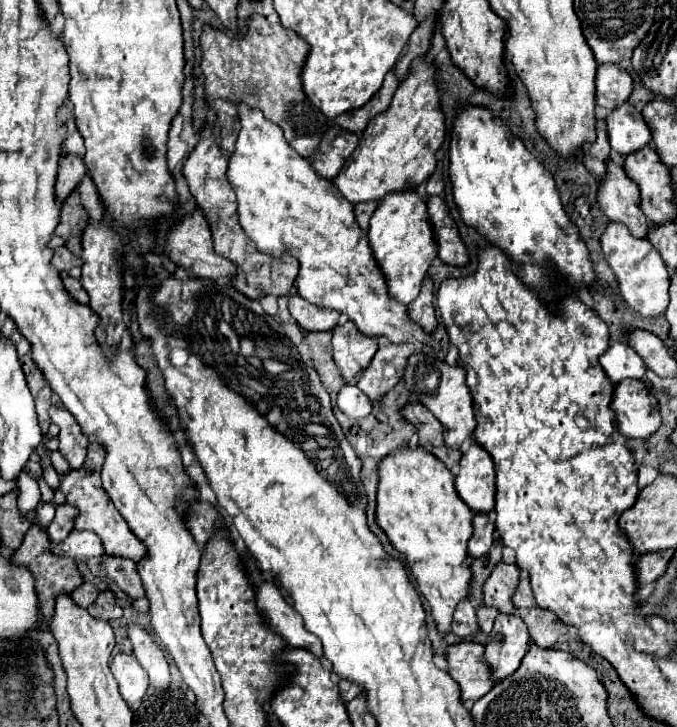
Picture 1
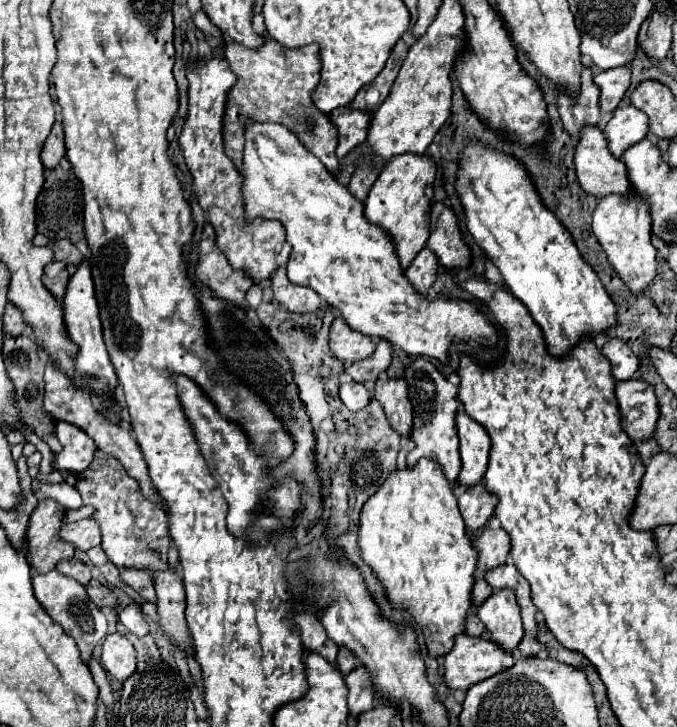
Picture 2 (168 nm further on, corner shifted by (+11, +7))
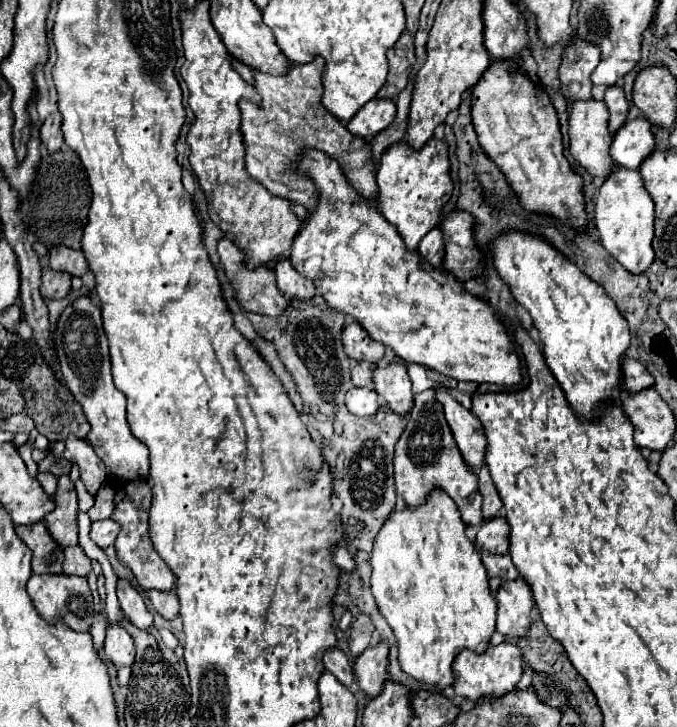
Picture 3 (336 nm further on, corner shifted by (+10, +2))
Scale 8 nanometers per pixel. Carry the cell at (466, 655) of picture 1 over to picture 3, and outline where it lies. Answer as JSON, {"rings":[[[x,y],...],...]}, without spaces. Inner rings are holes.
{"rings":[[[503,642],[499,646],[489,646],[481,654],[477,654],[473,650],[463,650],[453,662],[453,674],[455,674],[453,690],[457,696],[473,700],[473,702],[477,702],[483,696],[487,696],[487,698],[501,696],[515,688],[515,684],[519,682],[519,678],[523,674],[521,666],[523,666],[521,650],[511,642]]]}

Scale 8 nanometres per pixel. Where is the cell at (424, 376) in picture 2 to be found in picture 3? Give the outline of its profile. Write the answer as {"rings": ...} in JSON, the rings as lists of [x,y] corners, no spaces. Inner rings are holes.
{"rings":[[[429,388],[421,394],[415,394],[415,404],[407,416],[407,428],[395,446],[395,488],[409,506],[417,506],[423,504],[429,488],[433,486],[443,488],[455,500],[465,524],[483,522],[477,474],[467,468],[445,420],[443,408],[435,400],[435,388]]]}

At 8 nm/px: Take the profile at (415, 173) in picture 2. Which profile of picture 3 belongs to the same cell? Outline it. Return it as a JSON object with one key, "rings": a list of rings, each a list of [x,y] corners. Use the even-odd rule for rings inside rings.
{"rings":[[[431,138],[421,152],[415,152],[405,142],[399,142],[381,158],[381,168],[377,170],[377,210],[389,224],[395,224],[405,246],[415,250],[421,238],[439,224],[441,208],[451,198],[453,182],[449,176],[447,144]]]}

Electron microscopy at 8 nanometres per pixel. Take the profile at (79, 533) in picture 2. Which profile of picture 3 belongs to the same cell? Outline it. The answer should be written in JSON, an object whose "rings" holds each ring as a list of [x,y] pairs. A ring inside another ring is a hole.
{"rings":[[[107,518],[107,520],[93,522],[89,536],[91,536],[91,540],[93,540],[99,548],[107,548],[107,546],[111,546],[111,544],[115,542],[117,534],[119,534],[119,524],[113,522],[111,518]]]}

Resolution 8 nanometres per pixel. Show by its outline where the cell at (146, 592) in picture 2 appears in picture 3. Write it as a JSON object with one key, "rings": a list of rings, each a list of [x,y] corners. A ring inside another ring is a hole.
{"rings":[[[149,590],[147,592],[151,606],[155,608],[155,612],[159,612],[163,618],[171,620],[177,612],[179,612],[179,600],[175,594],[171,592],[157,592],[157,590]]]}

